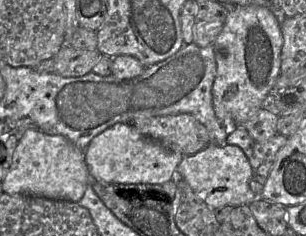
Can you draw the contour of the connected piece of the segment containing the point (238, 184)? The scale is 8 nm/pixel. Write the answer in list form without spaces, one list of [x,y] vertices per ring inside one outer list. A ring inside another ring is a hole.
[[[208,144],[195,154],[184,156],[179,163],[176,174],[184,180],[195,194],[210,208],[222,206],[249,205],[256,198],[250,187],[254,171],[243,150],[236,145]]]

